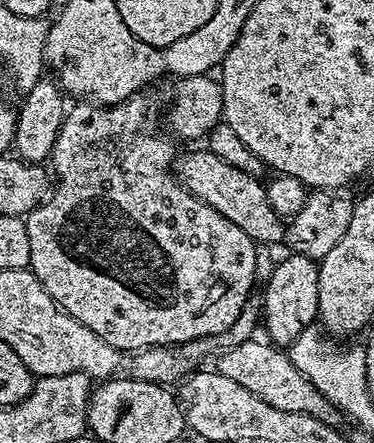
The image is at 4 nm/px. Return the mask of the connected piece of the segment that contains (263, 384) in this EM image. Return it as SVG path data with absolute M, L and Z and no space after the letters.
M252 339L240 345L228 345L214 358L214 372L225 375L225 379L233 379L233 383L245 387L245 391L253 391L257 399L269 403L269 407L277 407L281 411L301 411L305 415L313 415L329 425L338 426L341 414L329 399L309 383L301 371L291 362L290 356L282 348L276 347L266 340Z

